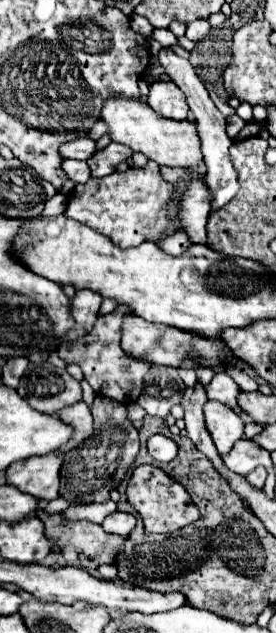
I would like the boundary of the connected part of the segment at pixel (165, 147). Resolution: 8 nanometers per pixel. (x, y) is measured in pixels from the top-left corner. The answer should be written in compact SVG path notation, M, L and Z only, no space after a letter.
M112 95L110 99L104 101L100 117L108 125L108 135L114 143L122 143L130 147L134 153L142 153L150 161L156 161L158 165L196 169L196 165L200 165L202 161L196 123L188 119L186 121L162 119L162 115L154 115L154 111L150 111L150 105L140 101L140 97L128 99L124 95Z

